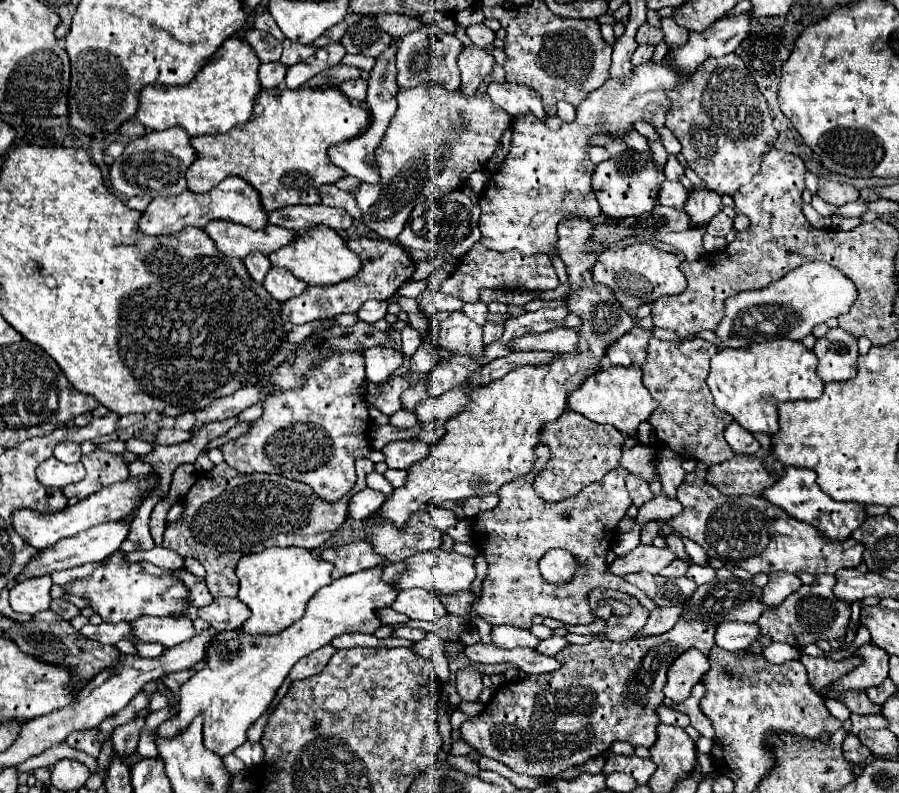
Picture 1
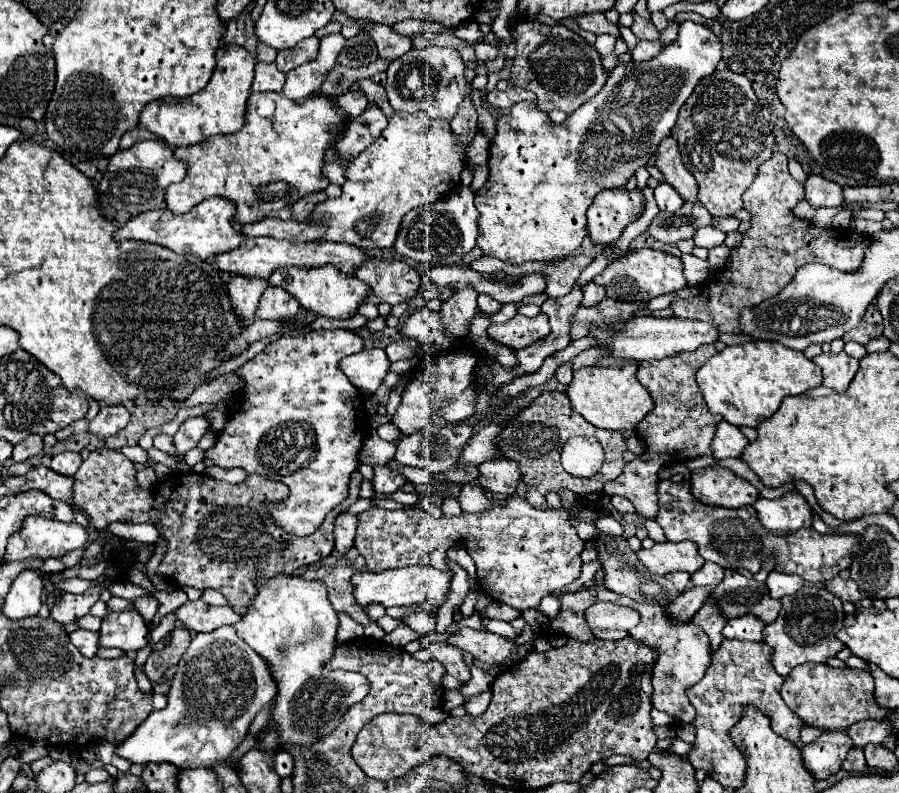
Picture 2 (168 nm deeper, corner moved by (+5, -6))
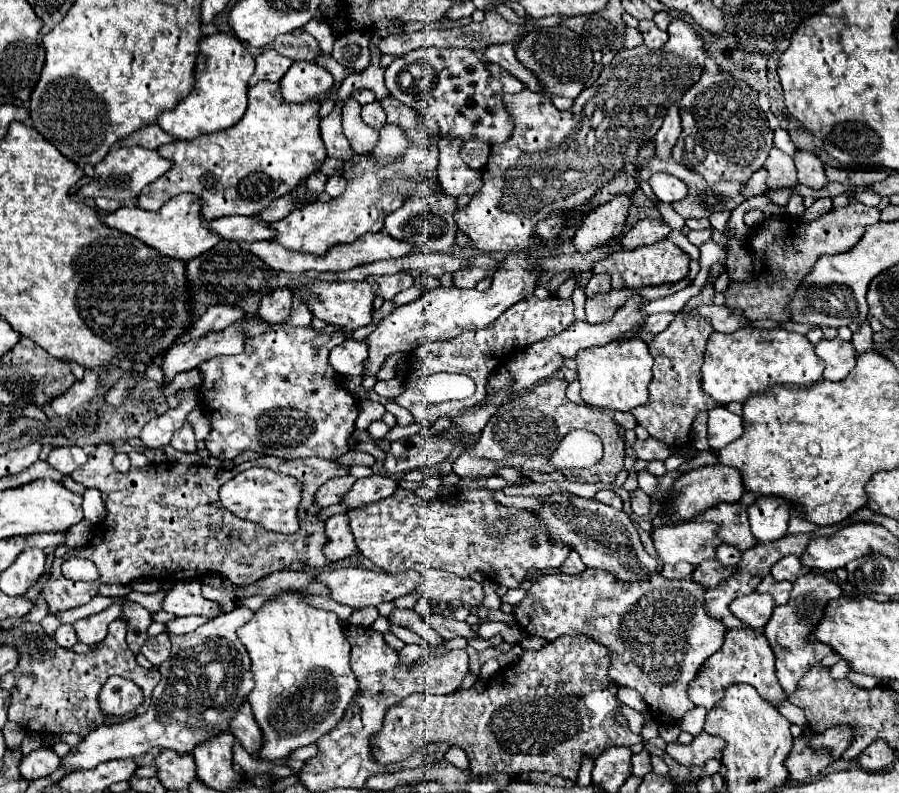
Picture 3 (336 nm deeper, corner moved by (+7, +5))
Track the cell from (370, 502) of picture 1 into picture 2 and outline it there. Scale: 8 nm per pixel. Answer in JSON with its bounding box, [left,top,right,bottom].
[335,512,357,554]

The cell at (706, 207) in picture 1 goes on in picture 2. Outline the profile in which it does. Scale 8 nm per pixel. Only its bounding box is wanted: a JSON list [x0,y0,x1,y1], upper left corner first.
[657,136,699,202]

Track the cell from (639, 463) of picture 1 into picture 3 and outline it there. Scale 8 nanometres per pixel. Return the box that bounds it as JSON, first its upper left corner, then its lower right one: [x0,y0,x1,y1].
[631,265,725,445]

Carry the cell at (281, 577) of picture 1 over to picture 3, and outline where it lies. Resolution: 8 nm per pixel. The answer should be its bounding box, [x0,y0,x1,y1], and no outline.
[237,593,357,761]

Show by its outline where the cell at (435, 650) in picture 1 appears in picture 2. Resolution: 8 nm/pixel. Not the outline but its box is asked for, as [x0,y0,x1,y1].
[351,566,453,606]

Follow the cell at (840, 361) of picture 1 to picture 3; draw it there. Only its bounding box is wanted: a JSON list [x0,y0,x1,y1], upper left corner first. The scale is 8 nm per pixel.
[815,337,857,381]

